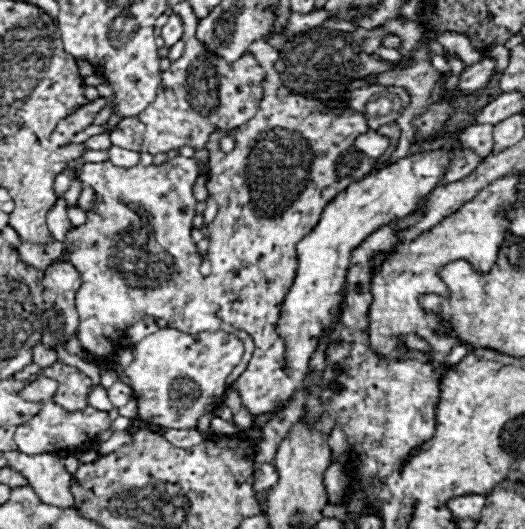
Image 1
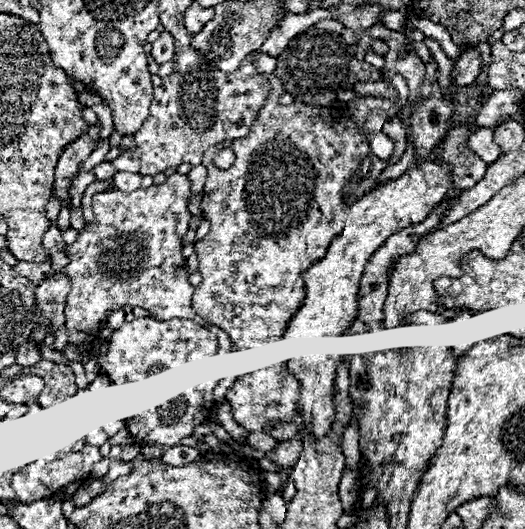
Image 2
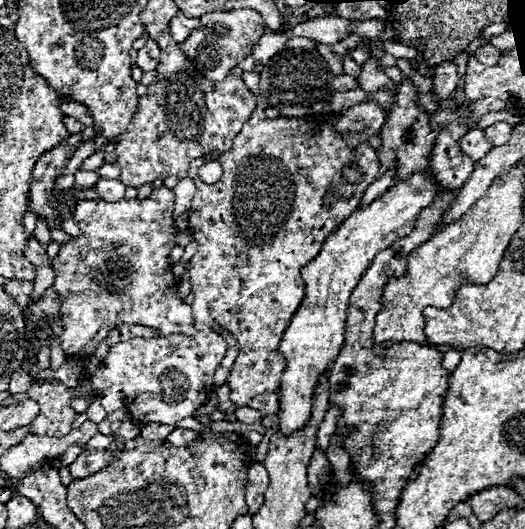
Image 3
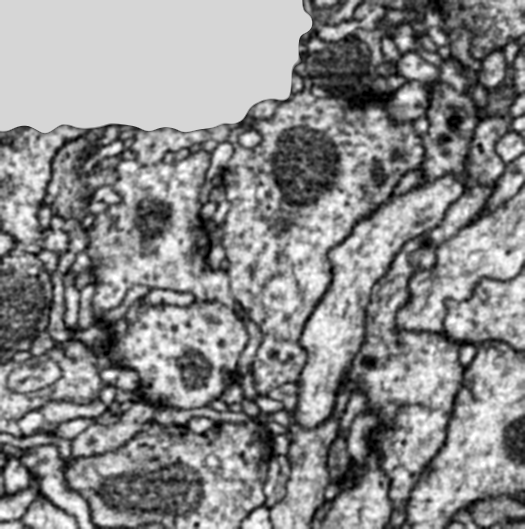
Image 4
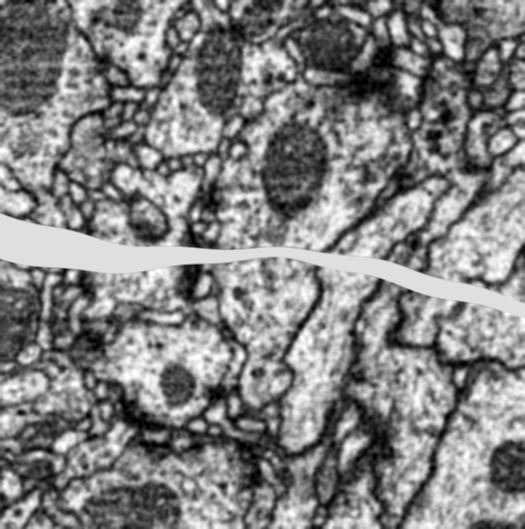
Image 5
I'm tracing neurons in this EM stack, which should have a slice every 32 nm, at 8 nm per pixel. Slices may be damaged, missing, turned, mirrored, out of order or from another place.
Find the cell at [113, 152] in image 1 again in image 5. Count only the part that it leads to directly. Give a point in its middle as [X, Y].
[150, 159]

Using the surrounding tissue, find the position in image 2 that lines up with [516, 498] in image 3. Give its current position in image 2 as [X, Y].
[504, 513]

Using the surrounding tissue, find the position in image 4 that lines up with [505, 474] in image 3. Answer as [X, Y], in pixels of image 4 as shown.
[506, 480]

